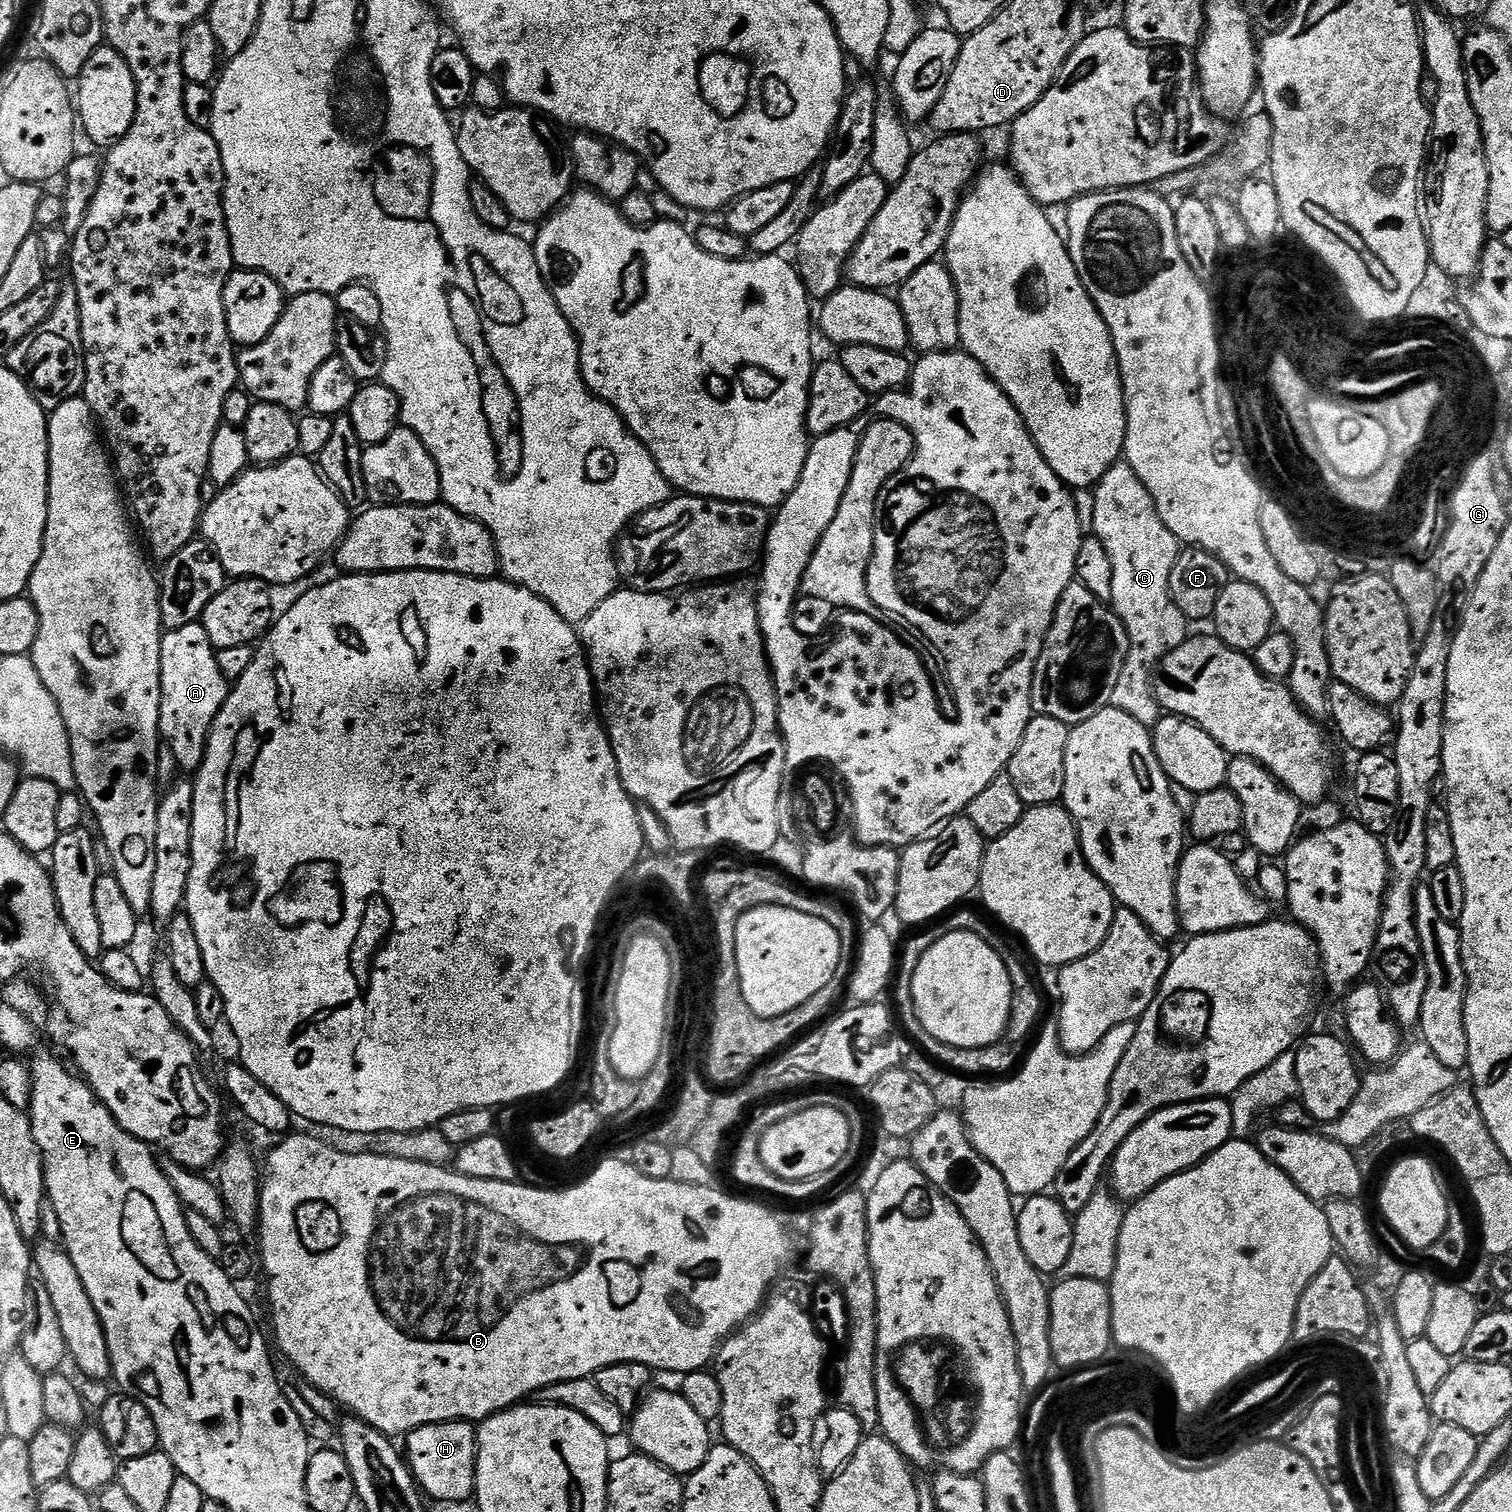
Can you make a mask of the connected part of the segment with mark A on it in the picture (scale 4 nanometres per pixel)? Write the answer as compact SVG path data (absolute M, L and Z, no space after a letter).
M200 622L165 631L160 638L160 735L170 742L178 768L188 774L203 764L208 734L228 700L230 681L218 670L216 653Z

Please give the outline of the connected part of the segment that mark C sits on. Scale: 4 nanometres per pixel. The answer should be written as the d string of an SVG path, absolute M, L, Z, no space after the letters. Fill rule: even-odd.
M1117 462L1110 470L1106 470L1099 484L1095 485L1094 491L1096 497L1092 532L1099 536L1114 562L1114 586L1110 607L1124 624L1128 635L1126 662L1122 666L1122 674L1118 674L1118 683L1114 685L1111 707L1122 710L1122 714L1130 714L1134 722L1142 722L1144 728L1151 730L1162 715L1161 706L1152 693L1152 674L1162 662L1162 658L1166 658L1170 650L1177 648L1190 636L1190 621L1182 614L1182 610L1178 610L1170 594L1170 570L1174 570L1174 562L1180 556L1182 545L1168 529L1166 522L1162 522L1154 506L1154 498L1150 490L1146 490L1142 478L1138 478L1138 474L1134 474L1134 470L1126 462Z

